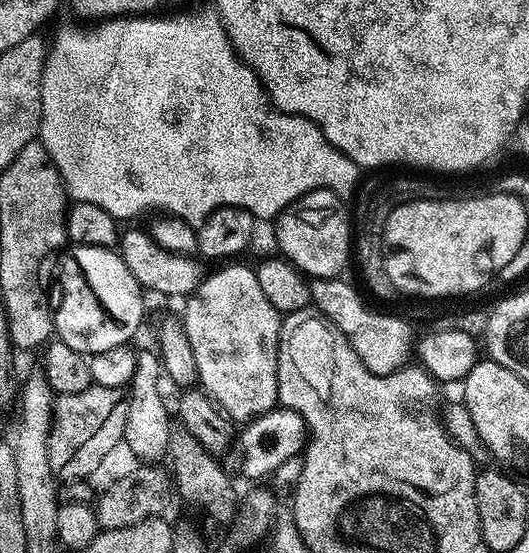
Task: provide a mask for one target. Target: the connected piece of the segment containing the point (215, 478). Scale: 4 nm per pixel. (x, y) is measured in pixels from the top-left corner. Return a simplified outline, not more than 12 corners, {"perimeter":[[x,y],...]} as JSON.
{"perimeter":[[187,429],[170,435],[179,493],[208,520],[229,526],[240,493]]}

